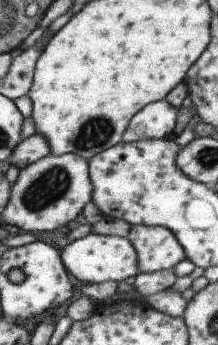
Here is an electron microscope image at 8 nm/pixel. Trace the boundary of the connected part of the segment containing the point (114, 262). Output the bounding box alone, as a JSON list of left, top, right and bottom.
[60,234,138,283]

